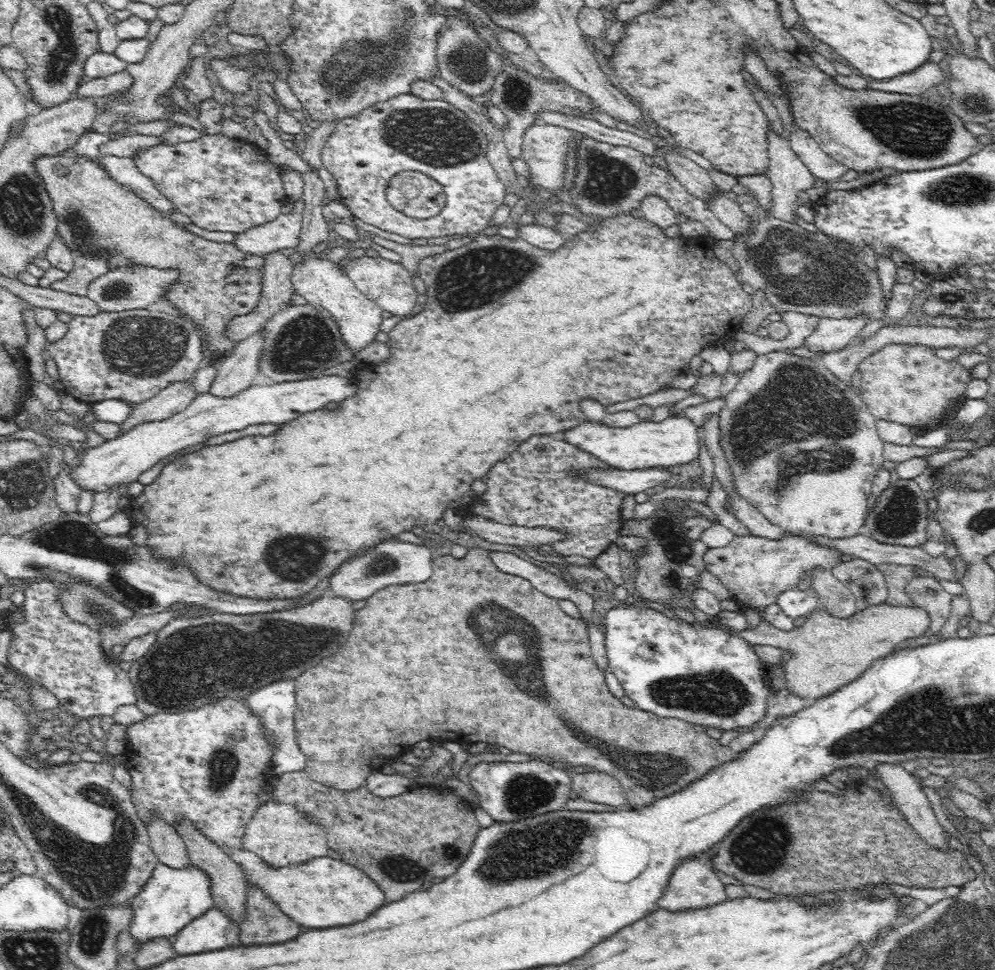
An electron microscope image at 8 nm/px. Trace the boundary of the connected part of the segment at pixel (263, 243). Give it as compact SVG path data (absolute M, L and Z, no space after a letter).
M280 212L275 219L238 233L234 244L242 251L262 256L268 251L280 249L293 251L300 242L301 215L296 212Z

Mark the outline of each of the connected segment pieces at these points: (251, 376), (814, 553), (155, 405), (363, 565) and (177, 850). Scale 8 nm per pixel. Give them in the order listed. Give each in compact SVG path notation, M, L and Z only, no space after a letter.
M260 327L234 345L228 354L216 358L208 393L218 398L227 397L251 384L261 383L264 378L259 372L259 362L264 348L264 330L266 328Z
M734 534L725 545L706 546L702 552L704 571L718 578L718 582L732 594L732 600L744 608L763 609L773 604L773 596L782 589L805 587L802 572L810 572L814 566L830 570L840 562L842 553L832 548L818 546L809 540L794 535L780 539L768 539L750 534Z
M187 381L168 383L152 396L128 404L129 413L125 421L120 423L131 426L146 421L164 420L170 413L184 408L197 394L198 392L194 392Z
M392 539L382 541L376 546L372 546L371 549L367 554L360 555L360 558L342 564L338 568L338 572L334 572L328 578L331 594L342 595L350 600L352 598L360 600L370 590L374 592L374 590L389 584L424 581L432 574L432 554L428 548L420 544Z
M152 818L145 826L148 846L159 863L174 869L190 867L188 851L181 836L161 818Z

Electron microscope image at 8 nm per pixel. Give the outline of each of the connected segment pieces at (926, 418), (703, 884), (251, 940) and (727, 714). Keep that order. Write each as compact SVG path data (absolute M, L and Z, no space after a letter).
M884 344L876 352L868 354L866 360L856 366L856 388L860 390L857 397L865 404L872 416L878 419L896 422L898 424L921 428L942 428L948 440L962 440L966 432L973 431L970 426L958 426L956 414L965 398L967 384L972 378L970 370L966 369L957 359L944 360L936 355L934 347L924 344Z
M692 856L684 859L668 877L661 897L655 900L658 908L668 911L683 911L703 909L728 899L725 885L714 873L713 869L702 861L701 856Z
M248 886L245 917L238 925L242 945L280 944L301 932L301 925L253 886Z
M631 602L606 612L605 621L608 670L614 674L624 694L636 702L638 709L721 730L749 730L754 722L766 716L770 697L770 687L766 683L766 663L750 643L730 635L728 630L702 626L686 616L673 620L660 611Z

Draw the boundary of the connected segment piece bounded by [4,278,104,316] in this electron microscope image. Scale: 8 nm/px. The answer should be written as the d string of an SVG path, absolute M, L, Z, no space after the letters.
M6 278L6 287L12 289L18 297L24 298L33 307L51 308L56 311L74 313L79 316L94 316L103 312L86 296L68 294L62 290L44 286L30 286L22 281Z

